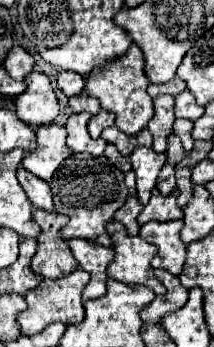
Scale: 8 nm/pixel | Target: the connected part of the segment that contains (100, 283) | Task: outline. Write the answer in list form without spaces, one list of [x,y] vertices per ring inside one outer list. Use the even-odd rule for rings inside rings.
[[[71,238],[69,248],[77,264],[91,274],[89,284],[83,288],[83,300],[103,296],[107,282],[107,264],[113,260],[113,248],[105,248],[81,238]]]

